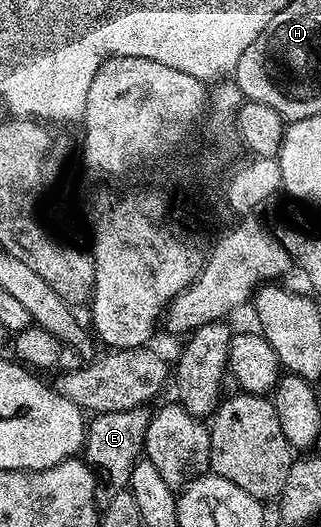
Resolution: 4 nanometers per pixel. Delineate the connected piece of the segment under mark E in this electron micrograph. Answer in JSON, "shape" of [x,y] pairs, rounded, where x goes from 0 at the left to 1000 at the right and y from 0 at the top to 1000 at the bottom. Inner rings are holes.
{"shape":[[[436,770],[393,782],[308,782],[274,799],[259,871],[302,909],[296,953],[305,960],[324,960],[346,953],[358,937],[399,928],[408,892],[445,861],[467,787],[461,772]]]}

